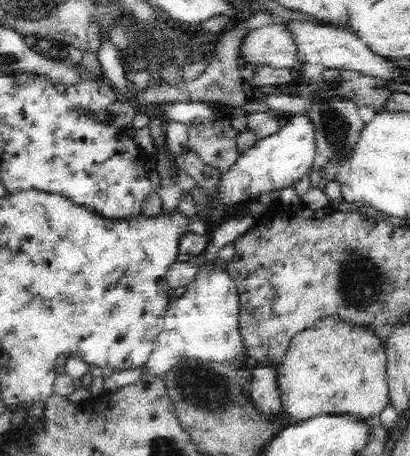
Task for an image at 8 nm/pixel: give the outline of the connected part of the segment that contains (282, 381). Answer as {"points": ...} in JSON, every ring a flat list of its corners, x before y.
{"points":[[333,316,321,317,310,329,297,333,292,338,281,364,275,366,283,412,289,415,294,423,305,422,321,414,351,417,361,422,379,416,390,404,386,349,387,346,382,344,369,328,353,326,348,322,336,320]]}

